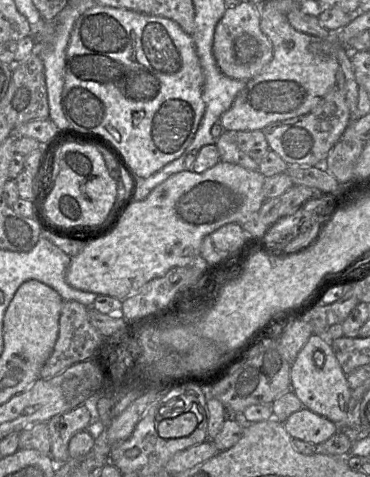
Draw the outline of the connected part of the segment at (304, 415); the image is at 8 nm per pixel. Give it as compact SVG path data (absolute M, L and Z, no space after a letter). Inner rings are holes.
M306 407L292 413L284 422L284 427L293 439L314 445L324 443L339 430L337 424Z

